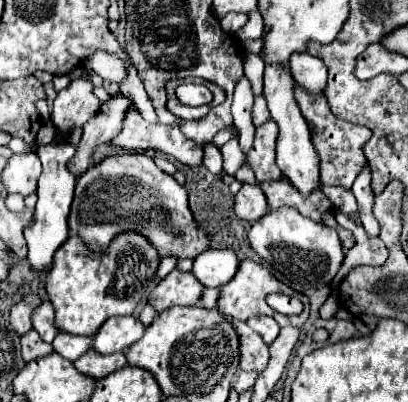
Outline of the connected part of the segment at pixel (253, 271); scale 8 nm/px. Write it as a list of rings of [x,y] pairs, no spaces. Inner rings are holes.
[[[243,260],[243,262],[239,264],[239,268],[237,268],[237,274],[235,274],[225,286],[219,288],[217,310],[223,312],[225,316],[237,318],[237,320],[249,320],[251,316],[271,316],[271,318],[277,320],[279,326],[301,326],[301,324],[307,320],[307,316],[309,316],[309,300],[307,300],[303,294],[299,294],[299,292],[291,290],[289,286],[281,284],[265,266],[261,266],[261,264],[253,262],[253,260]],[[271,292],[283,292],[283,294],[301,298],[301,302],[305,304],[303,314],[301,314],[301,316],[283,316],[283,314],[277,314],[275,310],[271,310],[271,308],[267,306],[267,302],[265,302],[265,296],[271,294]]]

